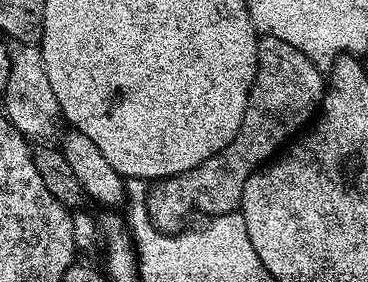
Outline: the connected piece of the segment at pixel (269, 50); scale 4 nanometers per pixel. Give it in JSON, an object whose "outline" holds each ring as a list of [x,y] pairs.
{"outline":[[[261,36],[258,41],[256,78],[248,92],[238,135],[234,135],[234,139],[230,139],[230,143],[226,143],[218,155],[206,159],[206,163],[176,177],[165,177],[149,188],[147,206],[152,224],[157,229],[176,231],[181,228],[180,220],[195,209],[204,213],[200,215],[205,218],[237,212],[244,181],[250,179],[252,172],[261,168],[289,138],[299,134],[317,116],[325,88],[326,77],[321,66],[302,55],[298,47],[290,47],[290,43],[284,43],[282,39]]]}

